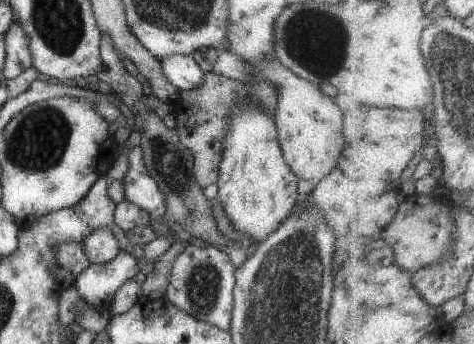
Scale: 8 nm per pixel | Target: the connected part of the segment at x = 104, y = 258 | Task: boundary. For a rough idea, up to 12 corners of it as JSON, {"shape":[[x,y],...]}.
{"shape":[[108,227],[92,231],[82,244],[90,263],[104,264],[120,252]]}

